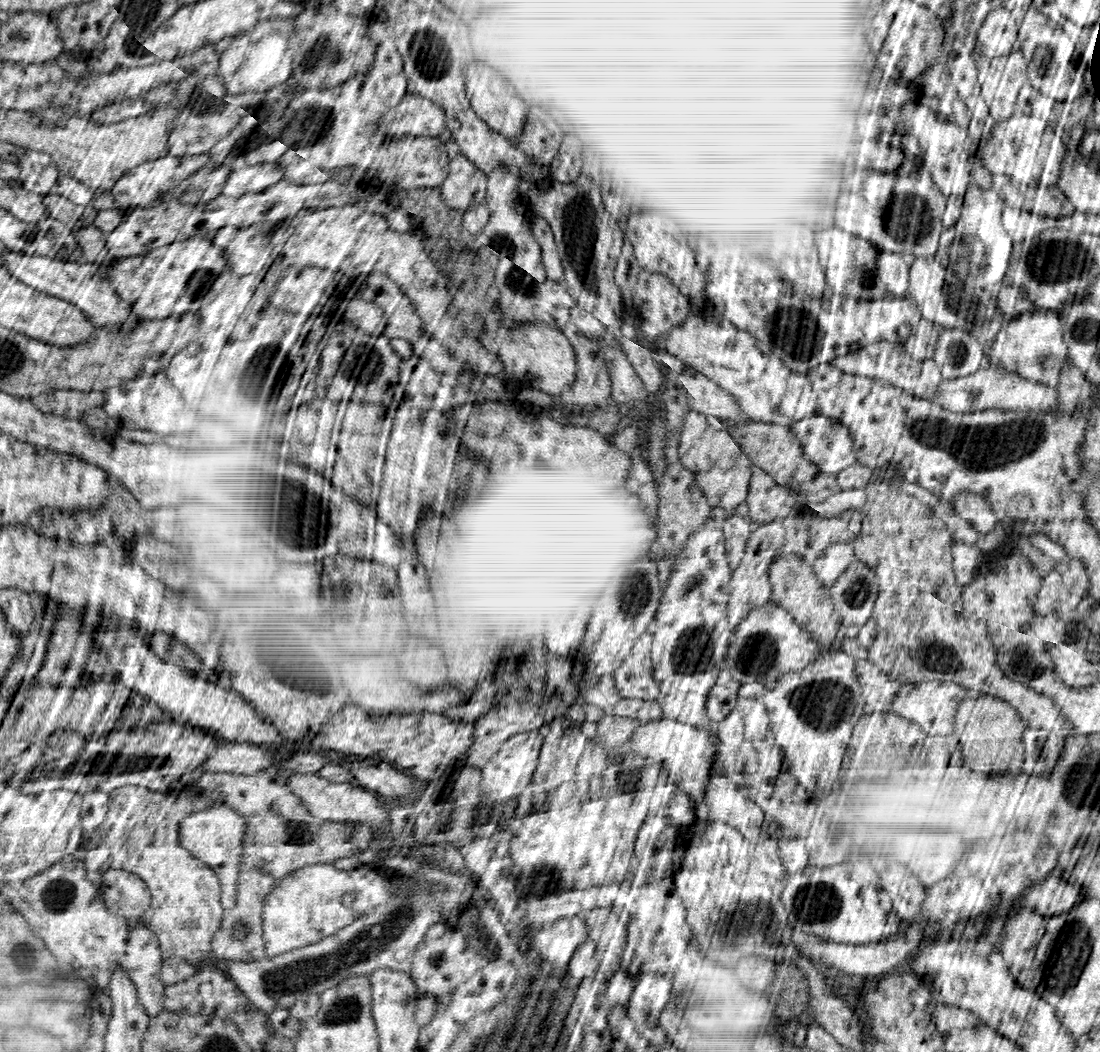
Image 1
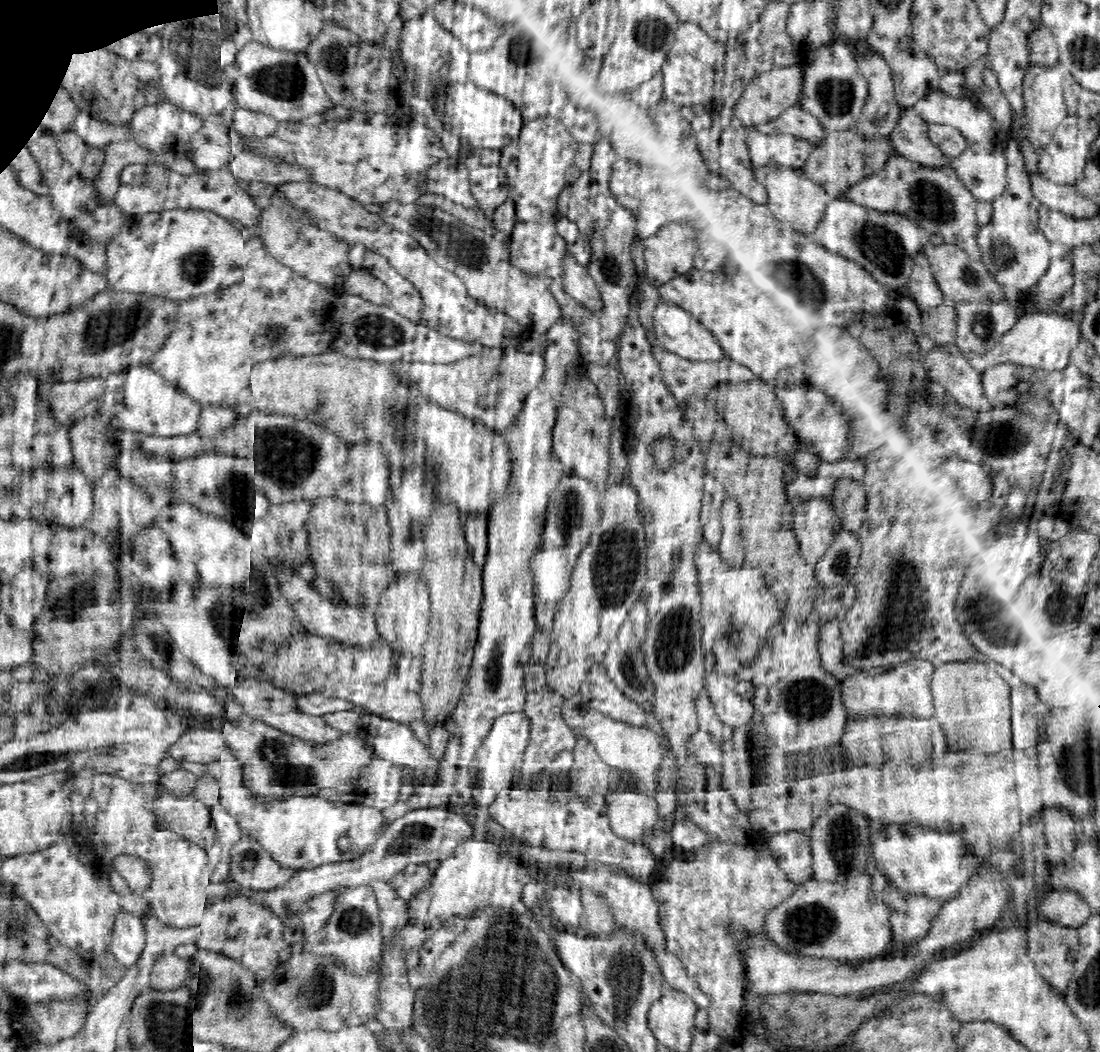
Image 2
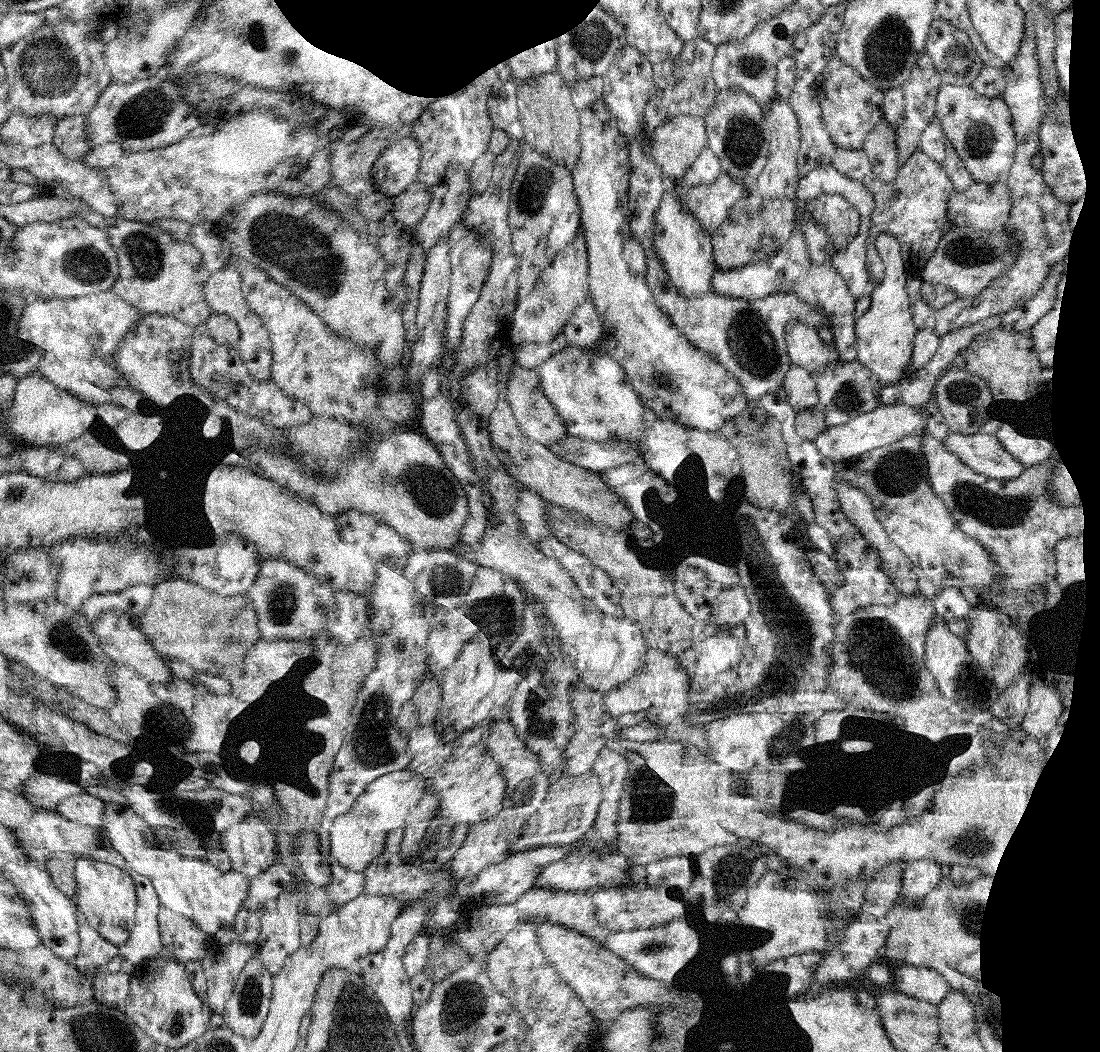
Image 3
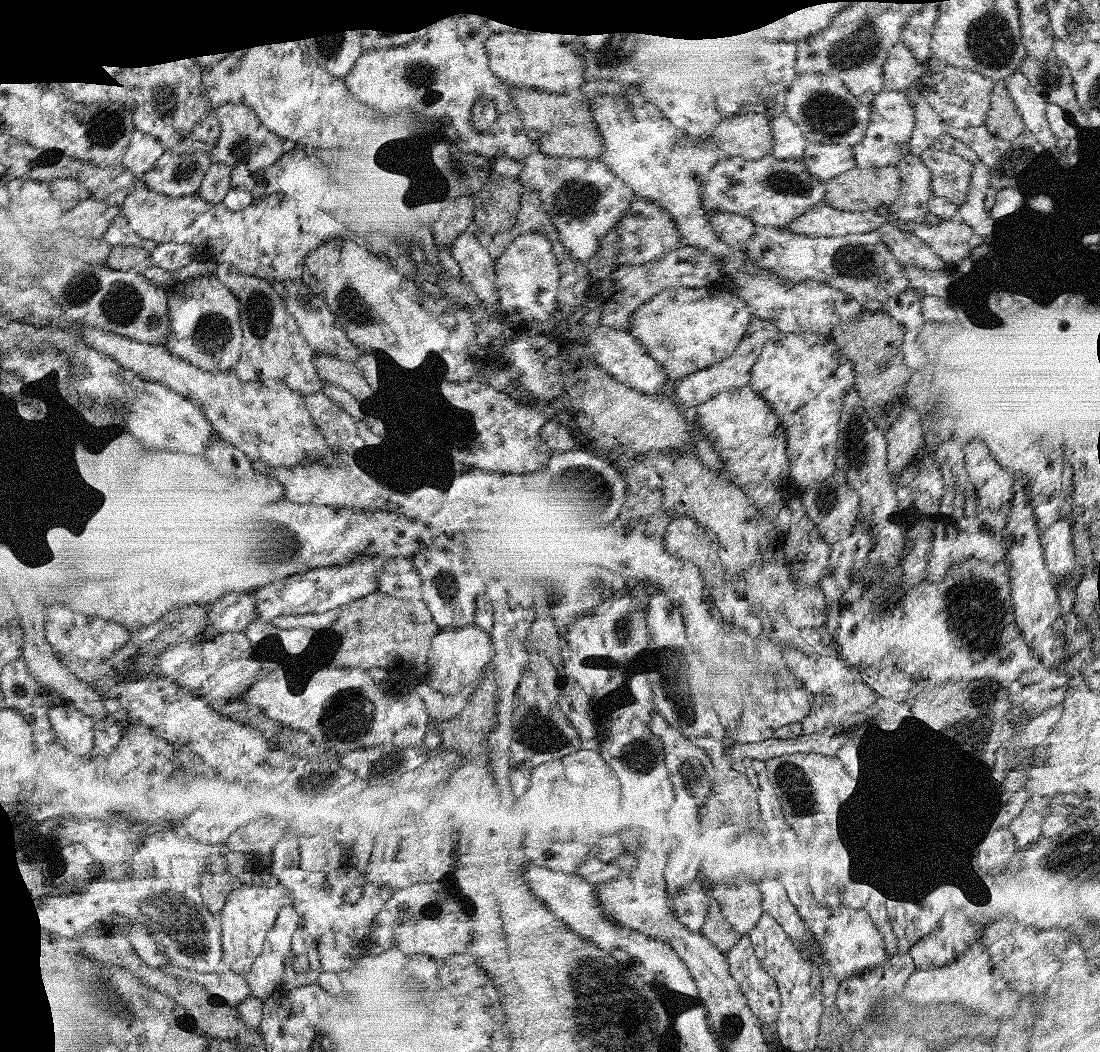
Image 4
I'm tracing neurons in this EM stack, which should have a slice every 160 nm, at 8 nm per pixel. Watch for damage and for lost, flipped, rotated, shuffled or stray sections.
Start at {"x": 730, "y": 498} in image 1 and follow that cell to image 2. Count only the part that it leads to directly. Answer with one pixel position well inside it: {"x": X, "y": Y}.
{"x": 688, "y": 379}

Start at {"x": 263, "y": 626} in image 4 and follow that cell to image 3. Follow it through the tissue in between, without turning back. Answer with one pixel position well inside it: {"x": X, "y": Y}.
{"x": 117, "y": 634}

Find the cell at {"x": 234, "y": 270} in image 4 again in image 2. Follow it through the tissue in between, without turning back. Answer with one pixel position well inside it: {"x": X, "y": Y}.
{"x": 295, "y": 240}

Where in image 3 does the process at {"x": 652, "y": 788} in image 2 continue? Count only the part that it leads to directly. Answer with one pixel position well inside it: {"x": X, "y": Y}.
{"x": 472, "y": 794}

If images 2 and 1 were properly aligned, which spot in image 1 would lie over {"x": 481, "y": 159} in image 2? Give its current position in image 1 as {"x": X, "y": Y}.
{"x": 472, "y": 133}

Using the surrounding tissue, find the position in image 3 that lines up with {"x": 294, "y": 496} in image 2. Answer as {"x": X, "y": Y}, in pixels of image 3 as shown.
{"x": 143, "y": 582}

